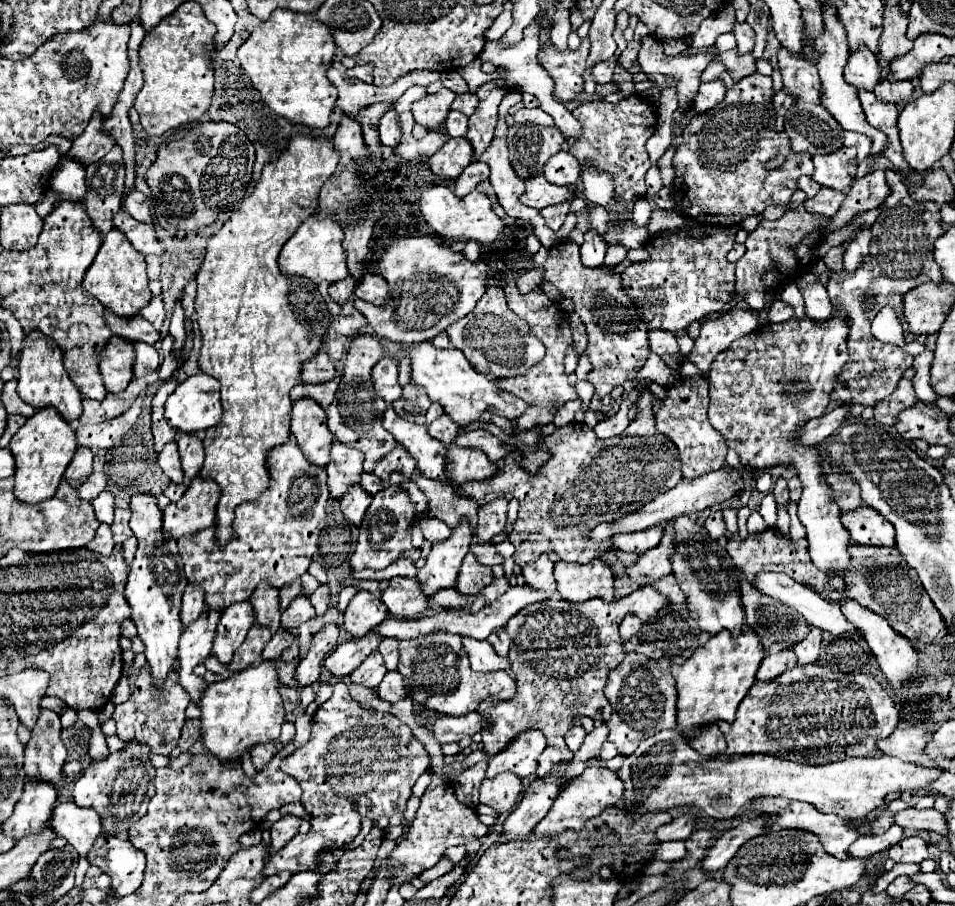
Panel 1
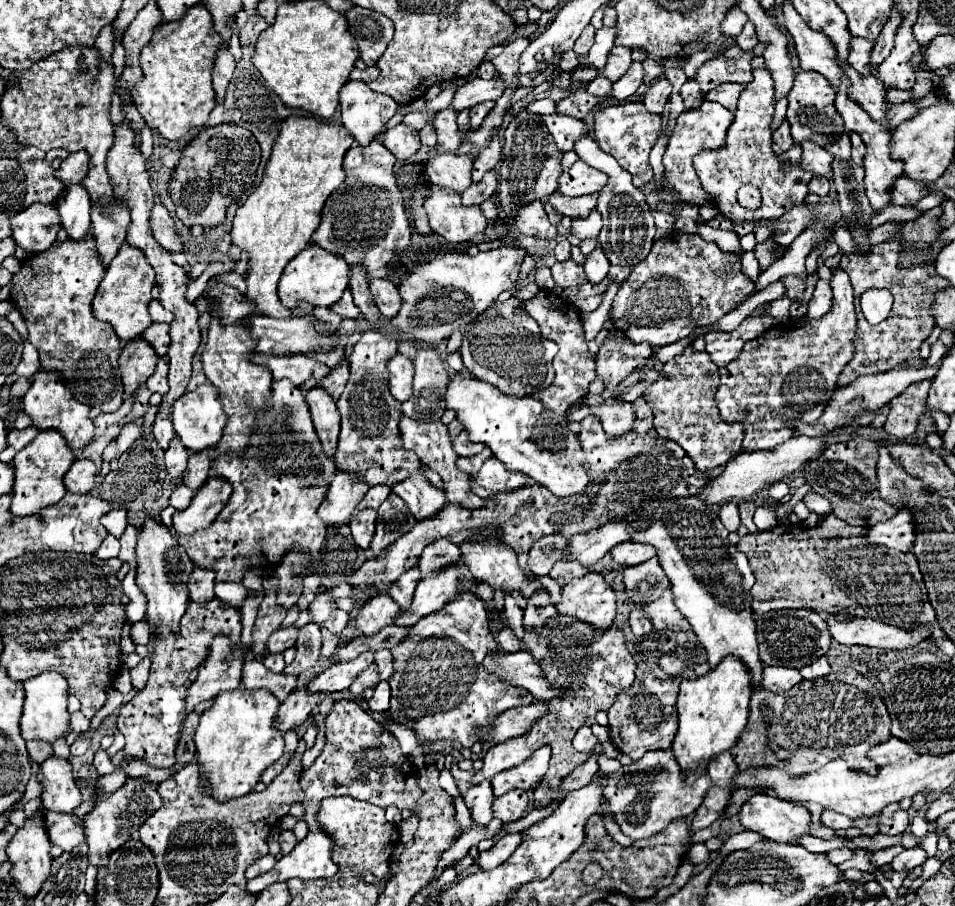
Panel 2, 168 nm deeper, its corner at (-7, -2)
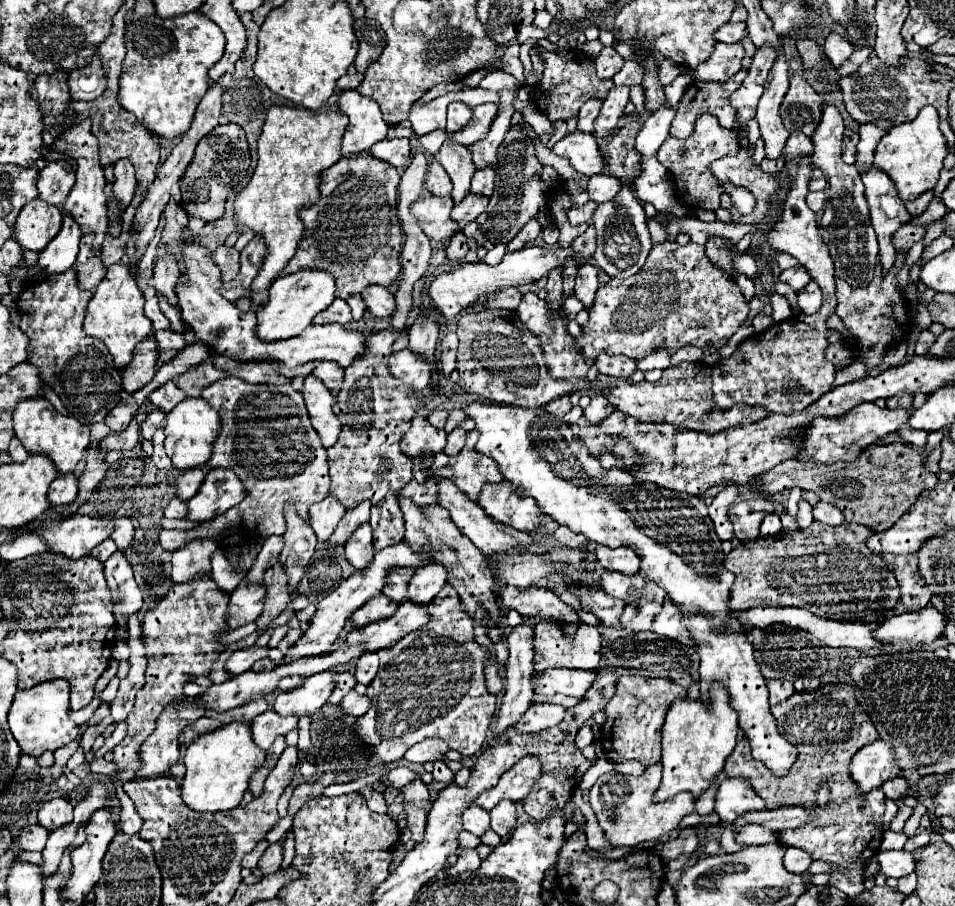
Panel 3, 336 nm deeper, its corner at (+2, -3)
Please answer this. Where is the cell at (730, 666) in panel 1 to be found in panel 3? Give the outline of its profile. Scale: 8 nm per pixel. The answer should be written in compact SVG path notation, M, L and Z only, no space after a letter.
M715 682L709 688L709 702L679 698L669 706L667 720L663 724L663 782L655 792L655 800L663 802L681 790L689 790L695 798L707 790L711 778L715 778L733 752L739 736L739 718L729 706L729 692Z

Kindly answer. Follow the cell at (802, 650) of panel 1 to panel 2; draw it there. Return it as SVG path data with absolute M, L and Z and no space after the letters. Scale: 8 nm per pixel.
M822 657L822 659L814 661L812 665L808 665L806 669L802 669L802 671L800 671L802 679L814 679L814 677L824 677L824 675L828 675L828 673L830 673L830 665L828 665L826 657Z

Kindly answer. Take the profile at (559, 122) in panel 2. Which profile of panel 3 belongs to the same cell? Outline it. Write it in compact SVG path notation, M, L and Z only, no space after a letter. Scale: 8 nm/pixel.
M575 130L561 138L553 148L557 156L569 160L569 164L583 176L601 174L603 172L603 158L597 148L597 140L593 134Z

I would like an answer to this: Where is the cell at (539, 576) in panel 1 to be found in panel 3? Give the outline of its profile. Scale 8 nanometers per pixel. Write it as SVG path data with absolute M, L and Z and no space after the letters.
M525 616L523 622L519 626L513 628L513 632L509 634L507 638L507 644L509 644L509 660L507 660L507 684L505 684L505 696L503 696L503 702L501 702L501 712L499 712L499 720L493 728L495 736L499 736L501 732L505 732L513 722L517 722L523 712L529 708L531 700L533 700L533 690L531 690L531 674L535 672L533 670L533 628L535 628L535 618L529 618Z

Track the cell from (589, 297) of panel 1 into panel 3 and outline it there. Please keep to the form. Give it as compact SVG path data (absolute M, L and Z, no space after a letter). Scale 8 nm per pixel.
M599 354L595 358L595 368L599 370L599 374L605 376L613 376L613 378L629 378L635 368L637 368L637 360L633 358L623 358L623 356L611 356L611 354Z

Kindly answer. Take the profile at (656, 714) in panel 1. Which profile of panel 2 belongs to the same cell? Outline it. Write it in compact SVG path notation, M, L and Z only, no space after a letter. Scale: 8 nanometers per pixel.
M644 661L638 663L636 669L636 681L630 689L622 691L614 705L608 709L608 731L610 741L618 747L620 753L632 757L634 761L640 759L646 751L656 749L668 749L672 745L672 739L678 729L678 717L676 717L676 695L678 685L682 677L666 677L660 667Z

